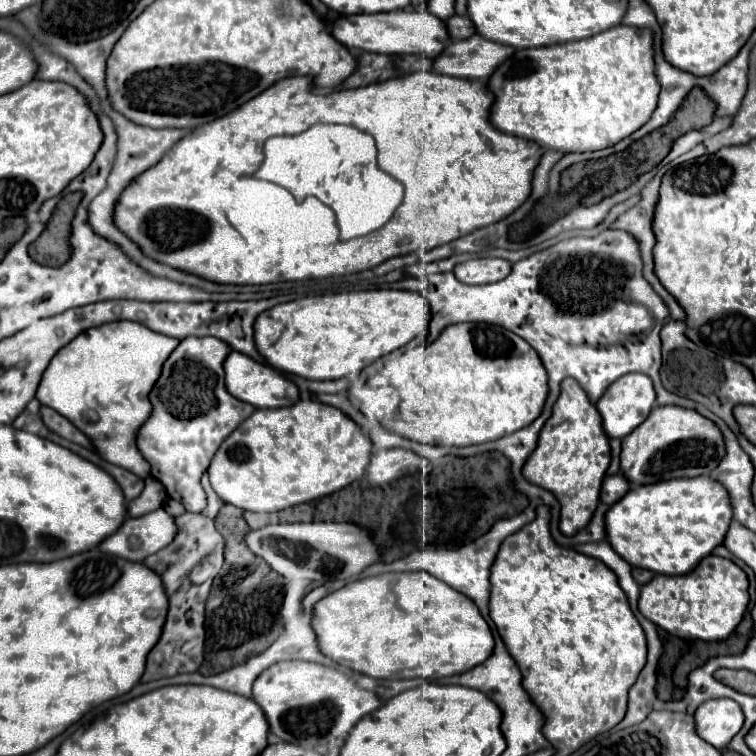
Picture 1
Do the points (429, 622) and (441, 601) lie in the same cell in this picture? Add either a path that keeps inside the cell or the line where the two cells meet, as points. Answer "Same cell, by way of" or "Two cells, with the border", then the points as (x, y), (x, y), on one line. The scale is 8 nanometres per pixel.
Same cell, by way of (432, 624)

